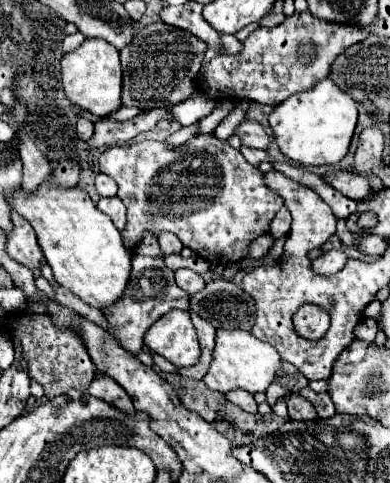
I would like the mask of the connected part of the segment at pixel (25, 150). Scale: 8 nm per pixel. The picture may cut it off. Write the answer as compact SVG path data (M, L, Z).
M21 131L17 135L21 137L19 157L23 161L23 185L21 187L25 191L35 191L43 183L43 179L51 173L51 165L43 157L43 153L37 149L33 139L29 139L29 135Z

